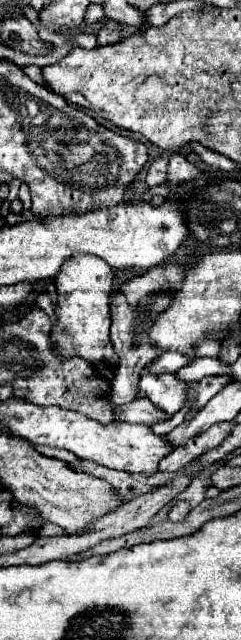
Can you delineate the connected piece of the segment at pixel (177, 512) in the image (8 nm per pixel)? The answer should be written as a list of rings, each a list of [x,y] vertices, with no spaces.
[[[177,501],[173,507],[171,507],[171,511],[169,511],[169,519],[171,521],[183,521],[185,517],[187,517],[187,513],[189,513],[189,503],[187,501]]]

